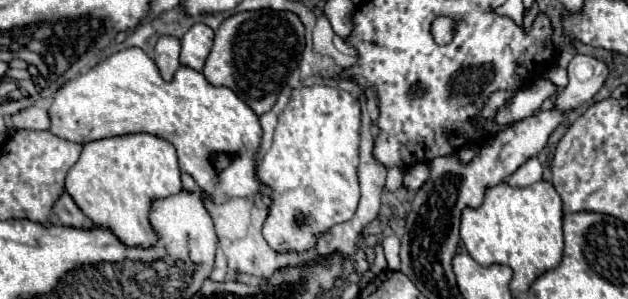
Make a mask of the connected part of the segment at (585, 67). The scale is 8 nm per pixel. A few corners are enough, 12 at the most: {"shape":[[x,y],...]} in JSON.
{"shape":[[575,54],[569,86],[555,106],[571,112],[589,102],[609,78],[607,64]]}

